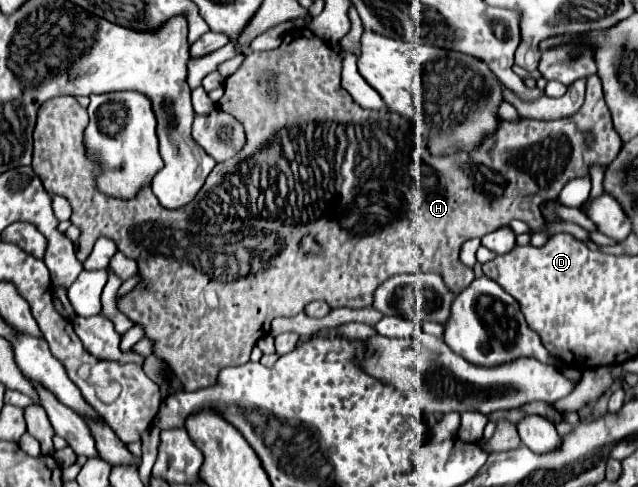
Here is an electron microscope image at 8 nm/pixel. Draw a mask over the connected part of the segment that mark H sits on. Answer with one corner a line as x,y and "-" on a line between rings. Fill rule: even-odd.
296,27
286,33
278,49
250,53
238,71
226,77
224,95
218,101
222,111
242,123
246,143
236,157
212,169
192,203
172,211
158,203
150,185
128,201
98,191
98,167
88,159
84,149
88,111
80,107
74,97
54,97
40,107
42,127
38,113
31,166
48,193
62,195
70,201
70,221
80,229
78,259
84,263
96,239
108,237
116,243
118,251
138,263
142,285
128,293
128,297
122,297
118,309
130,317
134,325
144,327
144,337
154,341
154,355
172,365
186,391
212,387
218,383
220,369
248,363
252,347
260,337
268,335
272,319
292,317
312,299
324,299
332,309
370,307
372,293
380,281
396,273
418,271
438,273
452,293
460,293
474,279
474,271
458,259
464,241
506,227
512,219
520,219
534,231
542,231
544,217
540,205
556,199
570,179
588,175
592,163
606,167
622,147
604,103
600,79
592,75
588,77
584,105
568,119
498,119
494,135
484,137
484,141
468,153
432,155
424,151
420,159
414,159
414,139
410,139
410,135
406,137
404,117
386,109
370,111
356,105
350,93
340,85
340,73
342,57
306,27
-
256,75
264,75
264,95
-
268,89
280,93
276,101
266,97
-
588,133
592,135
592,143
586,141
-
274,145
280,147
278,153
268,153
268,159
260,159
260,153
-
278,169
284,173
284,187
278,179
-
306,235
316,237
322,247
320,255
300,253
298,243
-
262,237
266,237
266,255
252,255
256,241

